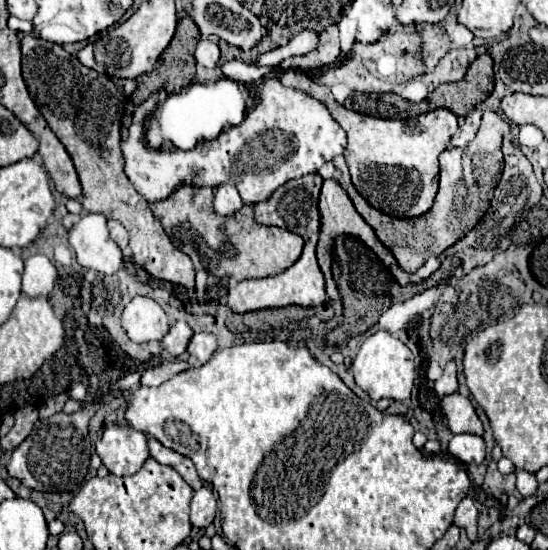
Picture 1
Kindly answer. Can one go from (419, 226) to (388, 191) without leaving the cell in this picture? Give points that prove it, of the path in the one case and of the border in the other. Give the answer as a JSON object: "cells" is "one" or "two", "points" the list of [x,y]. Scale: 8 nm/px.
{"cells":"two","points":[[351,178],[355,189],[361,197],[365,198],[369,205],[382,211],[385,215],[401,219],[420,217],[428,213],[435,200],[438,188]]}

